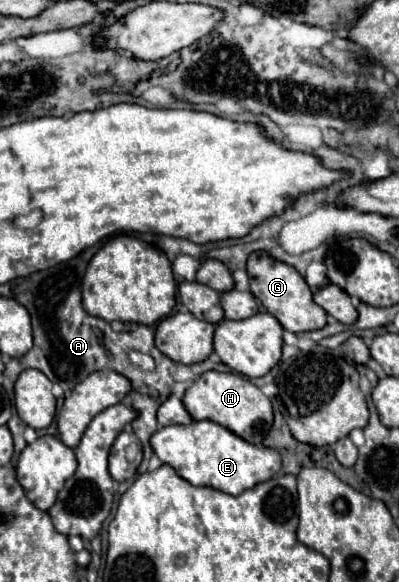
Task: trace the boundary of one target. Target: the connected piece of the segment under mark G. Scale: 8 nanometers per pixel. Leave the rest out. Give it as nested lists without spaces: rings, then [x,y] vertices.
[[[259,250],[249,256],[247,274],[249,274],[253,296],[267,308],[269,314],[273,314],[279,320],[279,324],[285,330],[297,334],[297,332],[319,330],[327,324],[327,312],[313,302],[307,282],[303,280],[301,274],[297,274],[297,270],[293,266],[275,260],[265,250]]]

